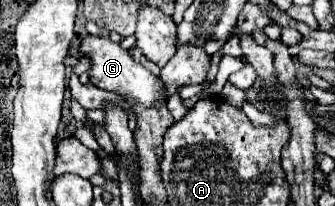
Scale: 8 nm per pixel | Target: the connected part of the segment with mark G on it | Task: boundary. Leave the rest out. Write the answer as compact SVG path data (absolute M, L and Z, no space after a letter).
M90 34L84 36L80 46L78 46L78 52L80 52L80 56L90 58L92 66L88 70L88 76L90 76L90 82L96 88L116 92L116 94L122 94L122 96L134 96L144 106L154 106L156 98L162 98L162 100L166 98L166 90L164 90L160 78L154 78L152 74L148 74L148 70L142 64L138 64L130 56L130 52L120 48L120 44L112 42L108 36L106 38L90 36Z

